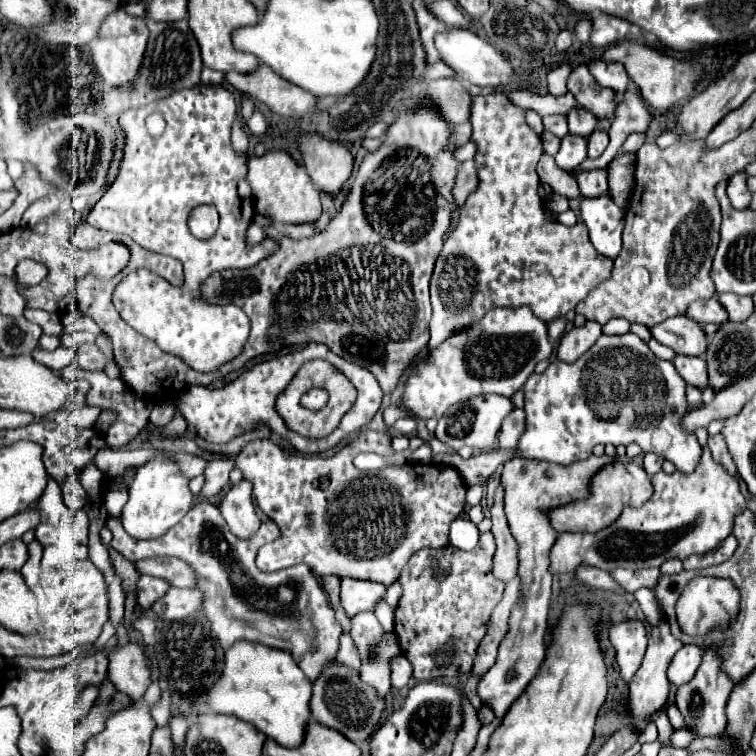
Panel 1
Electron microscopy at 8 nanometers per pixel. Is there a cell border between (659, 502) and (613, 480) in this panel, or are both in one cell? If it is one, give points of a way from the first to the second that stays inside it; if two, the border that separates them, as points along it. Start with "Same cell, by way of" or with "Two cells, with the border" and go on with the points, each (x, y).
Two cells, with the border (596, 533), (604, 530), (604, 527), (615, 523), (616, 519), (620, 518), (624, 507), (641, 507), (652, 497), (654, 488), (651, 476)

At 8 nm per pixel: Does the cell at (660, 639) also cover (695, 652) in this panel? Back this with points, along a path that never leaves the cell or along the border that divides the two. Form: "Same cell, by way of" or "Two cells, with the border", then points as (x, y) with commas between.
Two cells, with the border (671, 683), (667, 676), (668, 667), (670, 666), (670, 663), (672, 663), (674, 655), (683, 647), (683, 644)

